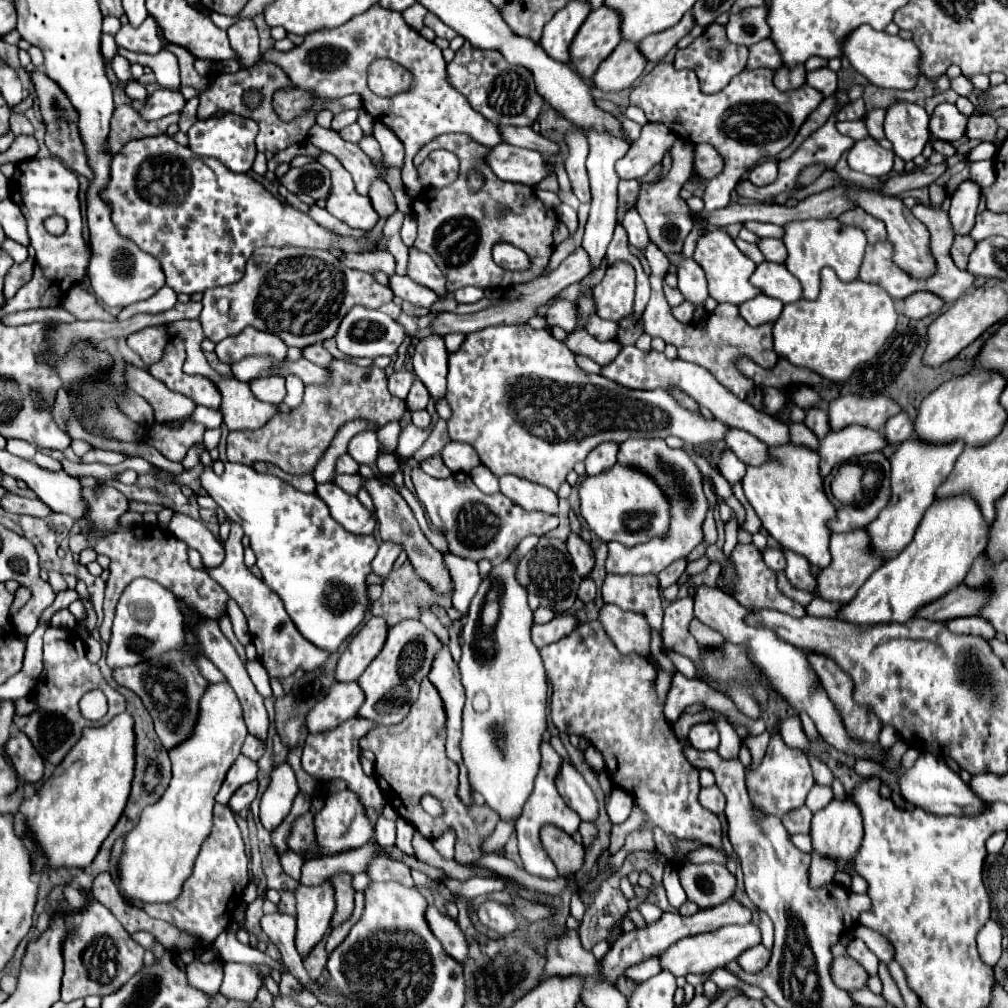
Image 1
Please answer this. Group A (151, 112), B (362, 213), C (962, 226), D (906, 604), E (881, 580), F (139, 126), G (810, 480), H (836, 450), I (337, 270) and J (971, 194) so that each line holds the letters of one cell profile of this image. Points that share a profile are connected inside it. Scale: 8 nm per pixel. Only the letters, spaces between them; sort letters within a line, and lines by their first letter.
A
B
C J
D E
F
G
H
I

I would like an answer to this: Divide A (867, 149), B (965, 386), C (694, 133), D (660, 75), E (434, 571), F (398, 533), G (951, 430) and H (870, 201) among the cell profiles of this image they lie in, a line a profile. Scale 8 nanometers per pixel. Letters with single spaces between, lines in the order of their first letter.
A
B G
C D
E F
H

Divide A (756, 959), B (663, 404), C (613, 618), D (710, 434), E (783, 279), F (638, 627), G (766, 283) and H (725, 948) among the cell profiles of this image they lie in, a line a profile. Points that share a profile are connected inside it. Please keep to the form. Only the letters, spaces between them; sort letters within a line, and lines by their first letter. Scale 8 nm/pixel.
A
B D
C F
E G
H

